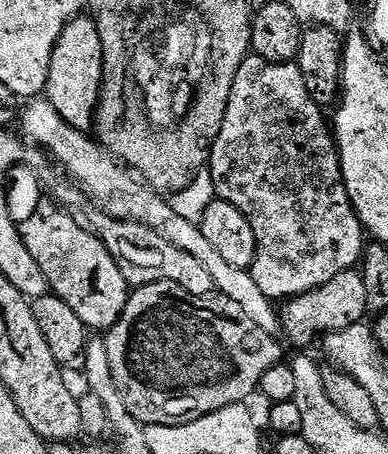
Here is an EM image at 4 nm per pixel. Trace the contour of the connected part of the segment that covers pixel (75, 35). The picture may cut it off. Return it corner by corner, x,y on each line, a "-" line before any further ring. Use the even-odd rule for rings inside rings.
88,16
71,19
58,37
49,62
48,80
44,97
61,119
71,129
79,132
93,127
94,113
98,107
103,78
103,46
94,21

